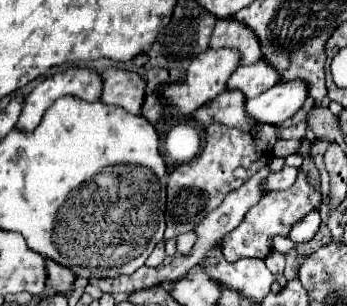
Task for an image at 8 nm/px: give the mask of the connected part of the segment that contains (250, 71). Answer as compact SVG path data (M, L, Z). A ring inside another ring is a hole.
M259 60L251 66L239 66L227 80L227 90L239 90L245 98L253 98L279 82L279 72L267 62Z

